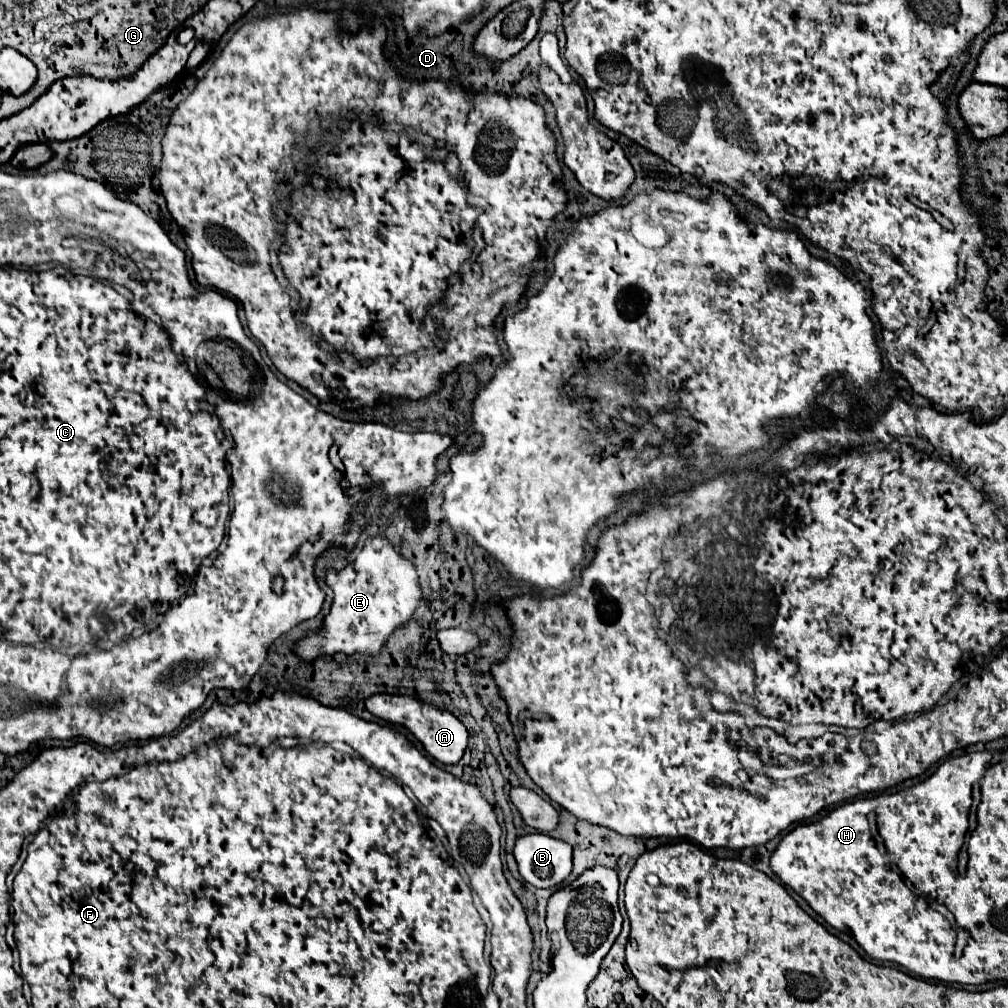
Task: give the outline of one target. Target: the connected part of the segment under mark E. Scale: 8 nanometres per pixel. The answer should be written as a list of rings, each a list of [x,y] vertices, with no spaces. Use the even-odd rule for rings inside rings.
[[[384,537],[368,539],[356,561],[340,573],[330,571],[326,583],[334,591],[334,603],[318,633],[308,633],[298,643],[298,655],[310,663],[318,655],[366,653],[376,655],[396,627],[406,623],[422,601],[416,567],[406,561]]]

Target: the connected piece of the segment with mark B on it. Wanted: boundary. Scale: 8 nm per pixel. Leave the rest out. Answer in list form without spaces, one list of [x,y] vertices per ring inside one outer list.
[[[544,833],[518,837],[514,857],[518,861],[520,875],[540,889],[560,885],[572,873],[570,845]]]

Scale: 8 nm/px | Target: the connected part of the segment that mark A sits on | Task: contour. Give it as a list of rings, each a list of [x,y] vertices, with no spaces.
[[[386,693],[368,697],[366,709],[384,721],[404,725],[406,729],[410,729],[416,735],[416,739],[424,745],[424,749],[440,763],[446,763],[446,765],[458,763],[464,755],[464,749],[468,745],[468,731],[462,725],[462,721],[458,721],[448,709],[424,703],[412,695],[386,695]]]

